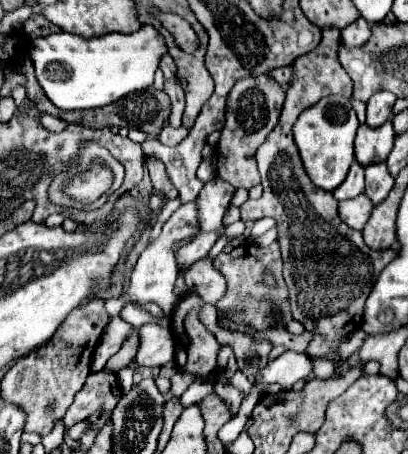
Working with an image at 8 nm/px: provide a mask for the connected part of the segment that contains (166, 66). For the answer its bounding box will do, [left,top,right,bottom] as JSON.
[159,53,176,79]

